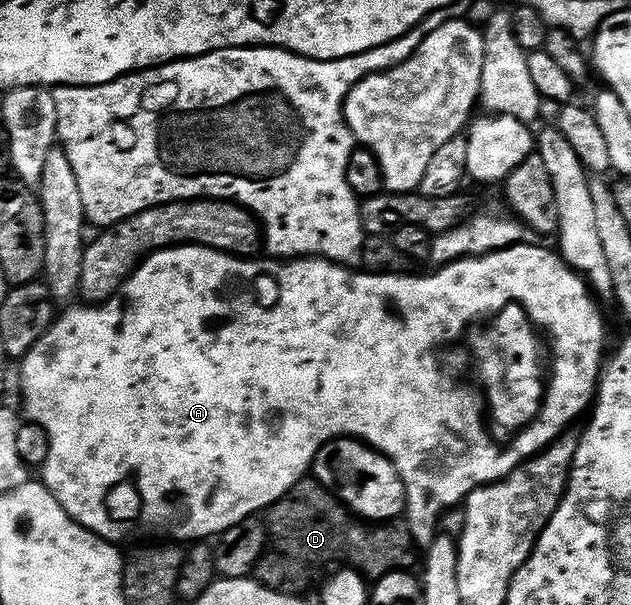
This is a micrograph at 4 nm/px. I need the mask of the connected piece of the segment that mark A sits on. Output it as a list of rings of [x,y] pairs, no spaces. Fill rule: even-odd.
[[[171,246],[168,250],[150,254],[132,272],[119,293],[107,302],[87,304],[82,307],[84,310],[71,310],[68,314],[60,313],[47,329],[47,334],[41,336],[35,347],[21,359],[23,406],[41,429],[51,433],[51,447],[43,462],[41,481],[77,524],[92,530],[106,542],[135,544],[140,540],[170,540],[175,544],[199,544],[241,524],[241,520],[270,511],[298,482],[312,473],[315,457],[325,444],[334,438],[357,438],[378,454],[385,455],[393,468],[397,468],[407,493],[406,524],[415,538],[416,547],[426,548],[437,536],[435,525],[440,525],[444,515],[466,503],[467,497],[477,488],[510,476],[518,466],[562,438],[583,413],[584,417],[592,409],[597,379],[604,369],[605,355],[608,353],[607,322],[603,319],[603,310],[598,306],[600,303],[596,295],[583,275],[575,273],[554,249],[546,250],[545,246],[510,246],[492,254],[460,258],[431,272],[435,274],[358,274],[358,269],[341,266],[337,262],[326,262],[323,258],[283,261],[263,256],[252,260],[212,252],[207,246]],[[512,304],[521,306],[536,327],[546,337],[547,334],[551,337],[549,350],[555,355],[549,358],[549,377],[545,382],[545,393],[541,399],[543,407],[539,415],[528,424],[527,430],[519,430],[506,443],[508,446],[504,450],[498,450],[495,447],[496,439],[485,425],[485,406],[480,395],[447,378],[435,350],[457,341],[466,332],[470,322],[490,320]]]

